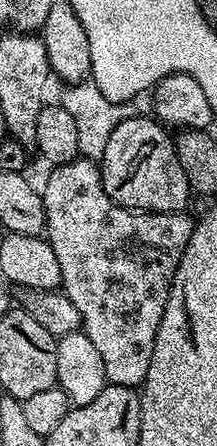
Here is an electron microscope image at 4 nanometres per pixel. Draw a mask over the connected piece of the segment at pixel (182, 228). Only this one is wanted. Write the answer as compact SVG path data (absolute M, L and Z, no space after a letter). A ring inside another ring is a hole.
M90 157L83 158L81 163L82 175L50 179L46 187L41 188L42 204L46 209L44 235L50 240L56 261L60 261L61 290L82 315L81 330L85 331L92 345L96 345L96 353L100 353L104 361L107 380L122 387L137 388L146 379L158 331L155 316L146 314L158 299L154 291L165 292L171 284L175 264L189 243L192 220L186 213L143 213L113 203L102 184L99 164ZM117 283L139 283L142 287L118 288Z

